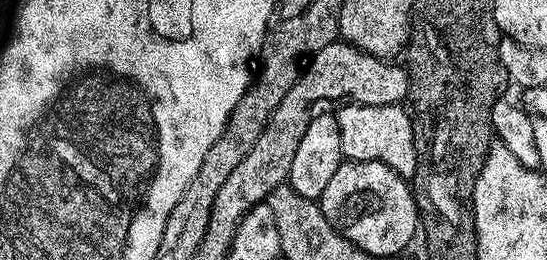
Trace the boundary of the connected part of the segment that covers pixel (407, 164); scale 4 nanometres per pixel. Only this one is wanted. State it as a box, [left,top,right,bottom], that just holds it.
[335,103,419,177]

